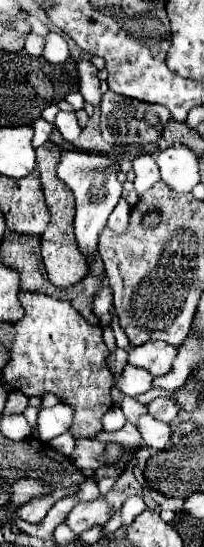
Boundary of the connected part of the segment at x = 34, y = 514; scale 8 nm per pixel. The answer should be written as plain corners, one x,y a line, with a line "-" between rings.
69,486
69,488
53,490
53,492
51,492
51,498
39,498
39,500
33,500
33,502
21,506
21,508
17,510
17,516
19,516
21,520
27,520
27,522
40,522
59,498
73,496
75,490
79,490
79,488
77,488
77,486

